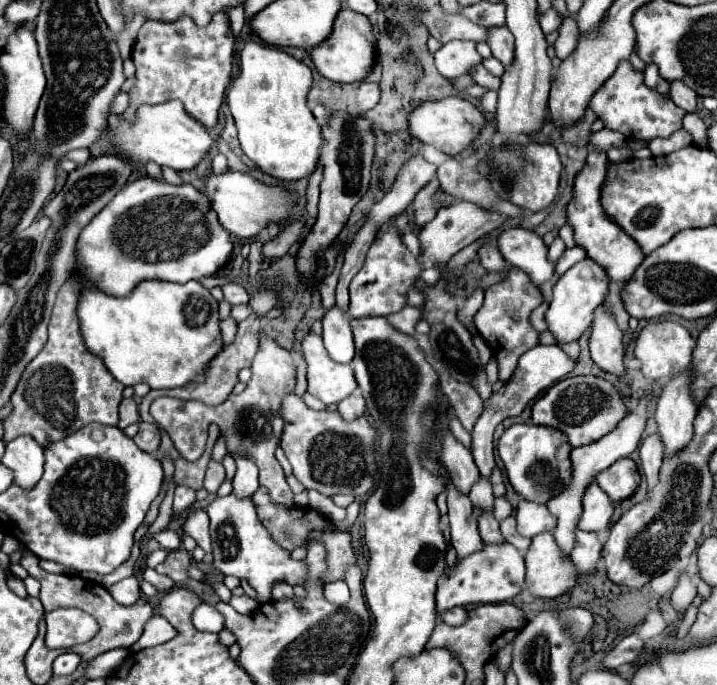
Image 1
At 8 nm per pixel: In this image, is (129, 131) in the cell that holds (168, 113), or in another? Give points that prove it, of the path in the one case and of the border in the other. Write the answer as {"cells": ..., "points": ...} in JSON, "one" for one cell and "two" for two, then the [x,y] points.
{"cells":"one","points":[[147,125]]}

